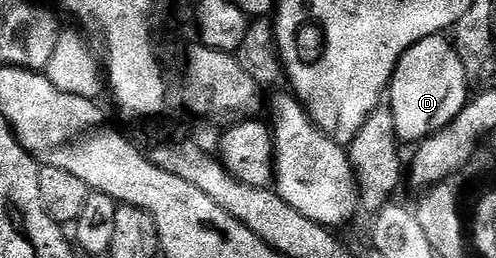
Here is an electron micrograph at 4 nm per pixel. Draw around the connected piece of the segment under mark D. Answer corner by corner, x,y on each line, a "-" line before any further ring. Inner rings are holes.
445,36
429,37
413,45
399,59
388,90
388,107
396,119
399,142
421,143
452,123
452,119
460,115
467,103
466,89
468,90
468,82
464,63
458,50

